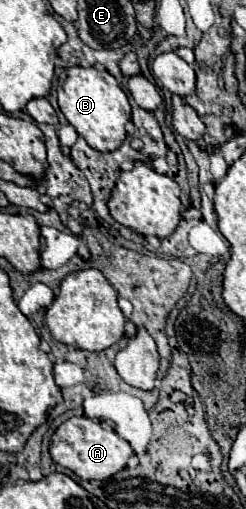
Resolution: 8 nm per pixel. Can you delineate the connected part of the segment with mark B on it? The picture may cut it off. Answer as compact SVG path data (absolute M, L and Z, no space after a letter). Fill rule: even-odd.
M74 66L68 70L68 76L64 84L60 86L58 94L58 106L64 114L64 118L76 128L76 132L94 148L100 152L118 150L120 144L126 140L126 122L130 120L130 102L124 90L120 88L118 80L108 74L106 70L96 68L82 68Z

